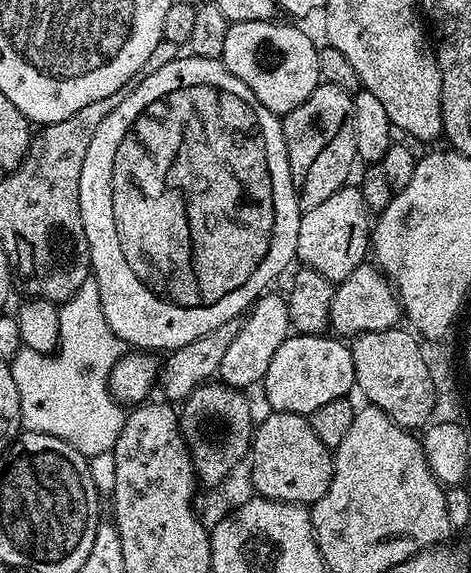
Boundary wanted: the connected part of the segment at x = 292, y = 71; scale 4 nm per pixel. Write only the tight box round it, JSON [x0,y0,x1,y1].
[222,19,319,114]

